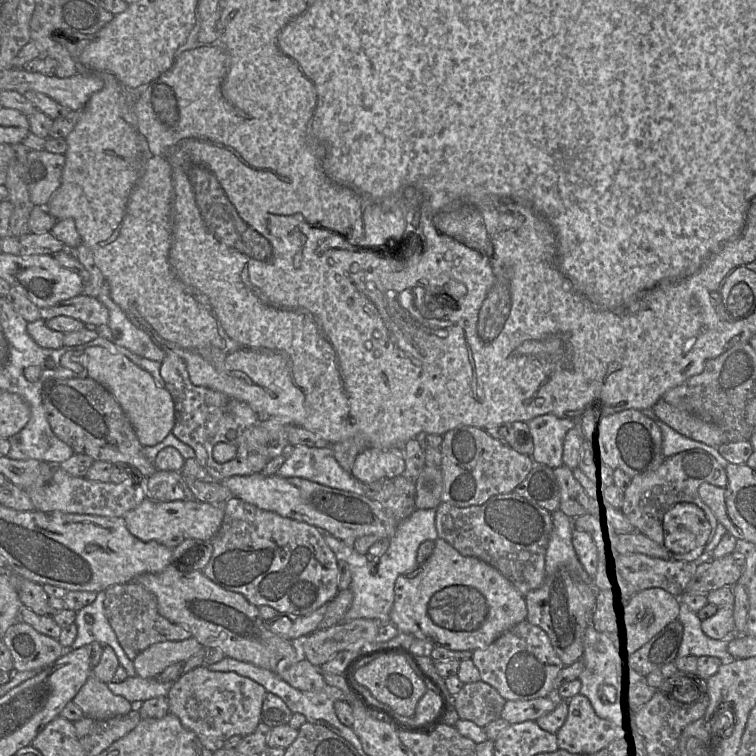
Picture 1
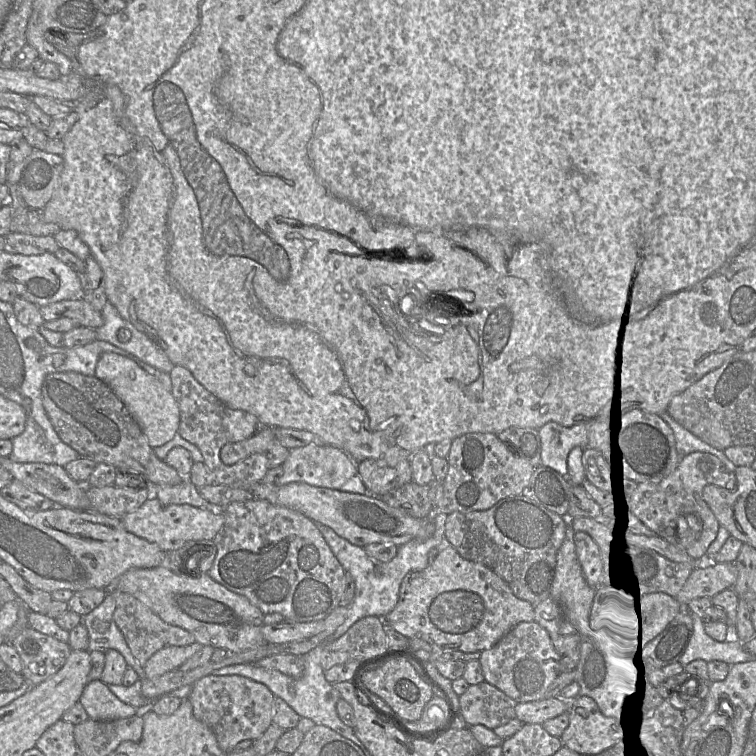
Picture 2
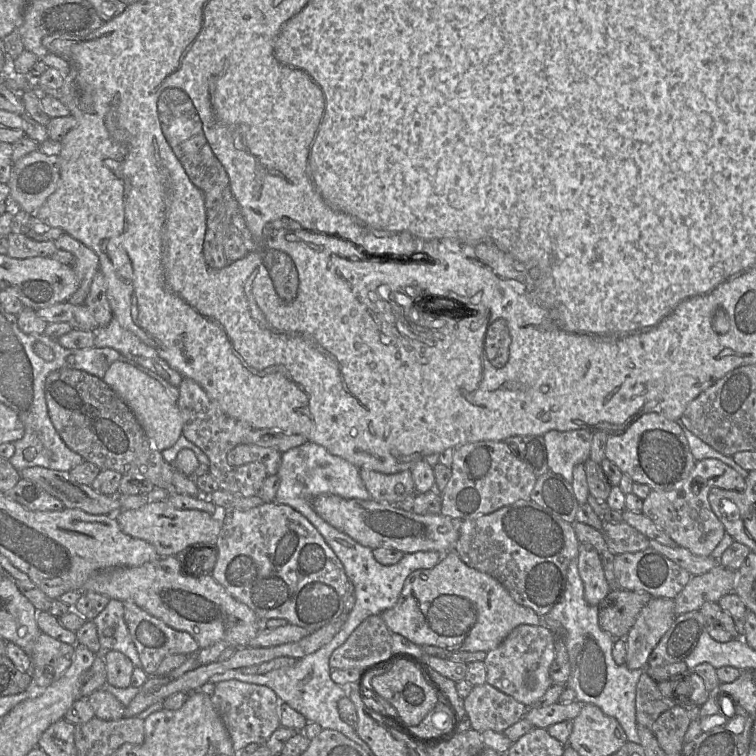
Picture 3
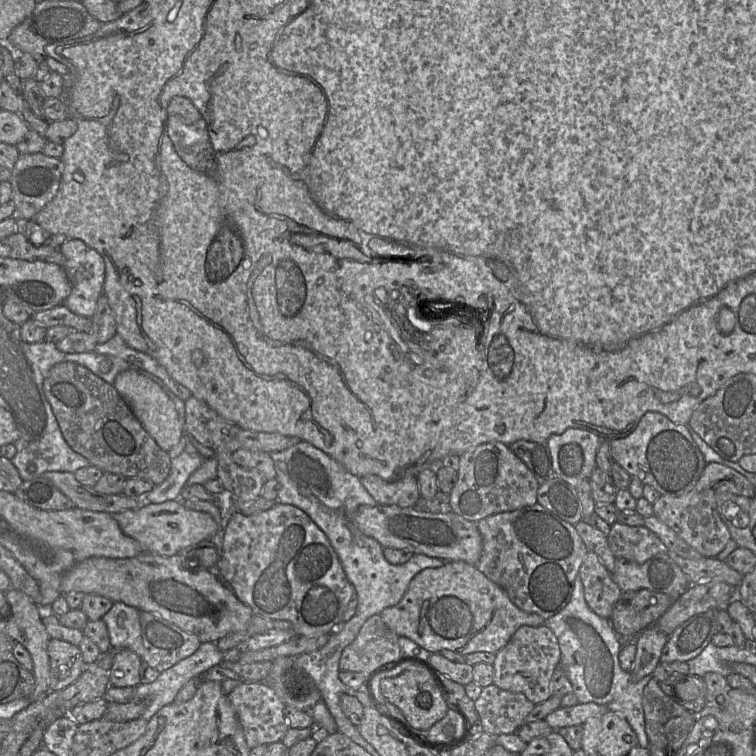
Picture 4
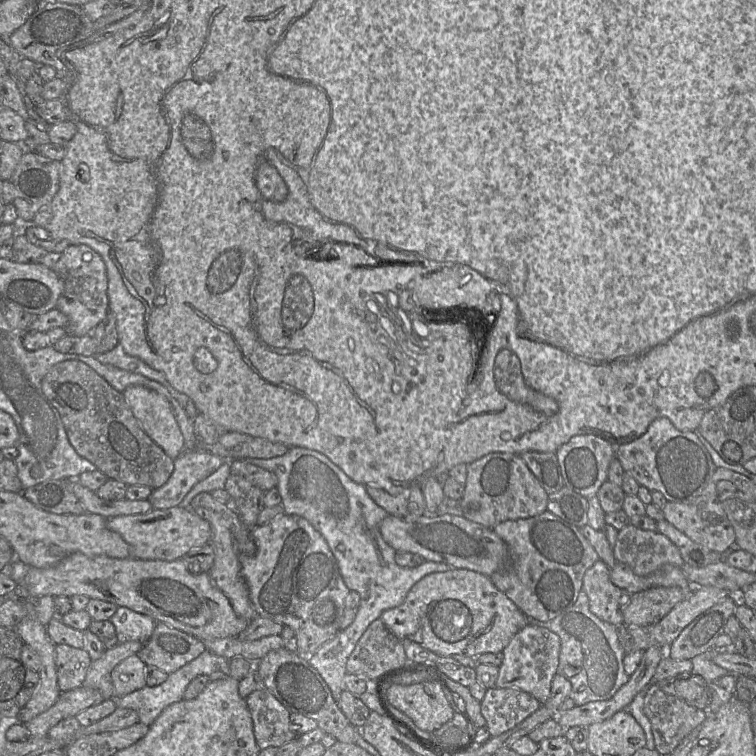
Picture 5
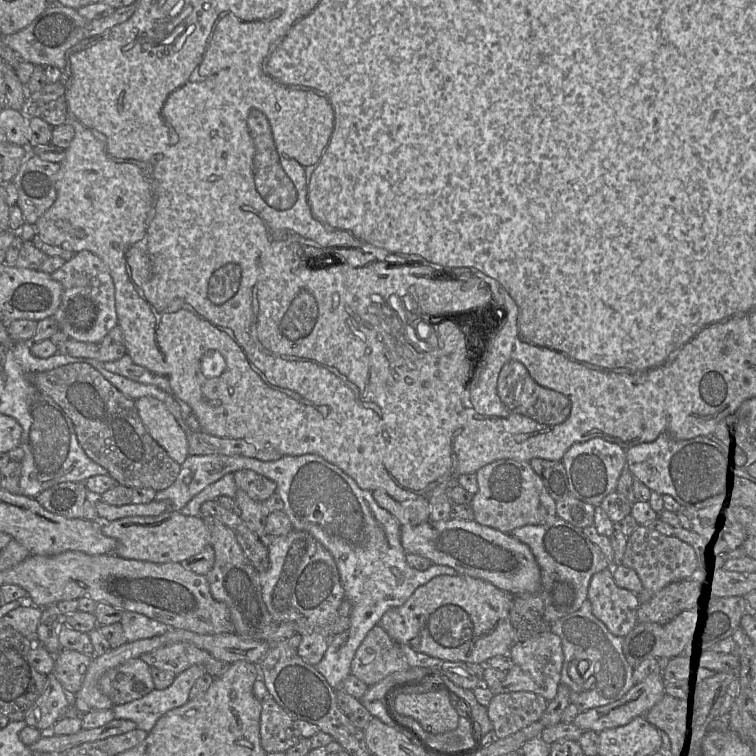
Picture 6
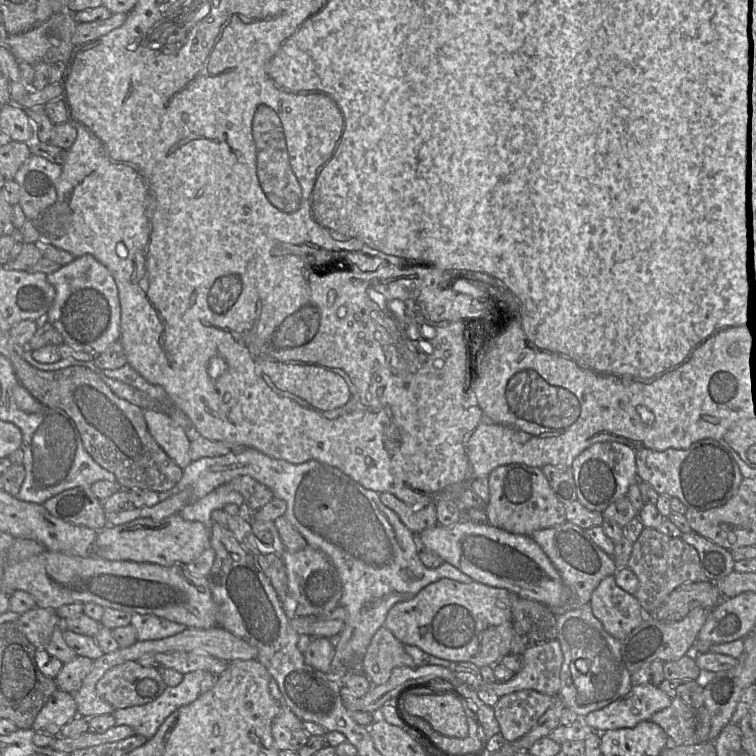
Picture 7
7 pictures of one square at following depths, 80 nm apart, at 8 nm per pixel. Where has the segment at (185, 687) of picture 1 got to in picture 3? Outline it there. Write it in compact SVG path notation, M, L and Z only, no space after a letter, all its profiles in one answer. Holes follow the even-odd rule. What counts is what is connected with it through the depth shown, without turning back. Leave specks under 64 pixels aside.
M232 679L211 684L208 690L236 752L251 743L264 744L281 726L279 706L283 701L267 686Z

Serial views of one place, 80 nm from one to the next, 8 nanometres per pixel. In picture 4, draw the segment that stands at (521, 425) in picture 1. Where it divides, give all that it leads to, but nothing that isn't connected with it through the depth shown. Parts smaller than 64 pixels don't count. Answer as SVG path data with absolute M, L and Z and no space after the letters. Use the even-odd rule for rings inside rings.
M517 440L510 444L509 448L534 473L539 484L555 477L549 451L545 444Z

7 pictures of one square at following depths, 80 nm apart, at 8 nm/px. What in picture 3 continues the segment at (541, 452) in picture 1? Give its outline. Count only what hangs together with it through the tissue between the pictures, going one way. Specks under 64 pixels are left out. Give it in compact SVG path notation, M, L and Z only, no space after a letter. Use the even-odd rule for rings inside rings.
M584 429L546 432L543 440L549 470L571 483L574 467L590 459L592 435L592 432Z

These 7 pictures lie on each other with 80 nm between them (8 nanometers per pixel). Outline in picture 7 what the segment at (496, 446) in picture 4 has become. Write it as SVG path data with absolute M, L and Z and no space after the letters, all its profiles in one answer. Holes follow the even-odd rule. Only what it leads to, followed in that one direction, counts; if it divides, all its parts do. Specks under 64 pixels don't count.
M507 464L495 468L487 477L490 498L485 505L488 524L512 534L531 536L535 531L551 528L566 522L565 505L560 503L552 491L542 470L525 464Z

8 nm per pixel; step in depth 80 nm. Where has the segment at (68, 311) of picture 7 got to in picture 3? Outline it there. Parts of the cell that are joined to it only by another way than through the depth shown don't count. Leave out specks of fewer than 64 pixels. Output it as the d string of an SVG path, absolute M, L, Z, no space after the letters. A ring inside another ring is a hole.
M63 233L55 243L59 250L69 251L75 257L72 268L77 277L78 288L68 301L75 305L84 304L92 280L99 270L99 258L92 249L67 233Z

